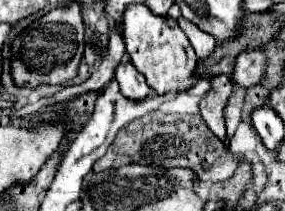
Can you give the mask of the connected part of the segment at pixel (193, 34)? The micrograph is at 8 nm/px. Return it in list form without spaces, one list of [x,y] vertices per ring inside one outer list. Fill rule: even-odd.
[[[184,17],[178,19],[178,25],[186,33],[186,37],[188,37],[190,45],[194,47],[194,51],[196,51],[196,55],[198,55],[200,61],[208,59],[214,53],[214,49],[218,45],[216,39],[212,39],[210,35],[204,35],[204,31],[200,31],[198,27],[192,27],[192,23],[188,23]]]

